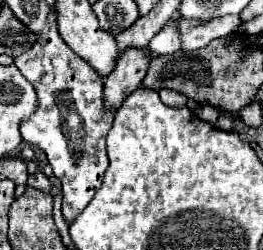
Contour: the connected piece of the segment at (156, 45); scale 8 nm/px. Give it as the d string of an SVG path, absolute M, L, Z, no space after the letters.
M171 19L161 27L161 31L151 39L149 49L155 53L177 53L181 49L181 33L177 27L177 19Z

